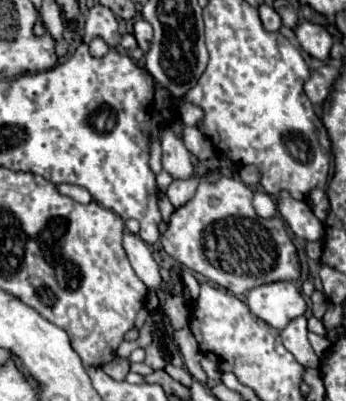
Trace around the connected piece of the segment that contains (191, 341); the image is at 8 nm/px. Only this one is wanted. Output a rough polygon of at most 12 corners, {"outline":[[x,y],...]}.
{"outline":[[180,329],[174,341],[184,357],[184,367],[200,383],[206,373],[200,367],[202,351],[192,331]]}

